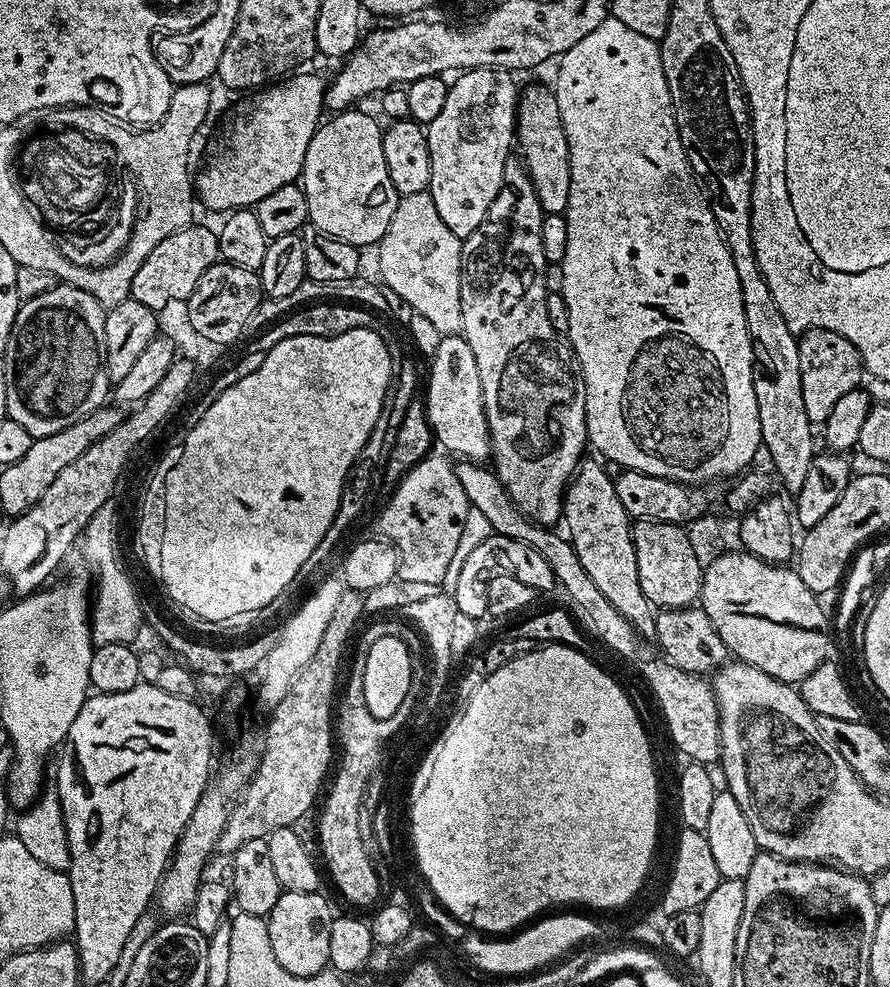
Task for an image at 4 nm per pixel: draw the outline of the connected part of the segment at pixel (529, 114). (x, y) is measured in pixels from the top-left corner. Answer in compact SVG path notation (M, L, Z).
M532 84L521 91L516 110L515 143L519 155L528 167L540 206L548 214L560 214L568 206L570 198L570 150L566 142L566 130L562 126L562 114L558 114L556 93L551 87Z

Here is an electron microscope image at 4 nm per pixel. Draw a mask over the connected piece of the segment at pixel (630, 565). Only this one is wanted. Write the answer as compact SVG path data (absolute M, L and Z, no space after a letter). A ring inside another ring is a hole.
M585 459L580 467L576 469L564 494L564 510L562 513L562 524L570 537L574 550L586 569L586 574L594 581L594 586L602 590L602 595L609 600L610 606L618 610L632 625L636 627L641 637L652 638L656 634L656 612L654 606L642 594L642 586L638 582L638 558L634 550L634 538L632 537L633 521L628 512L618 499L615 479L603 468L603 463L595 464L594 461Z

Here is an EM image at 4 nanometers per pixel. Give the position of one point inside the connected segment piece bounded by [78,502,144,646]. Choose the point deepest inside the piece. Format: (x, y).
(115, 615)

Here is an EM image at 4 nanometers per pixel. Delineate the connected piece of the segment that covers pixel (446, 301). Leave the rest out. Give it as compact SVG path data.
M419 192L418 194L410 194L409 196L400 197L398 206L394 210L394 218L390 218L390 226L386 230L386 234L381 238L378 245L380 251L380 276L383 287L388 288L400 300L405 300L406 303L412 307L411 311L415 315L427 318L433 326L441 334L456 334L462 329L462 306L460 305L460 245L462 243L461 237L456 236L450 230L450 226L446 226L446 222L442 222L442 217L438 214L438 206L434 206L434 198L431 192Z

